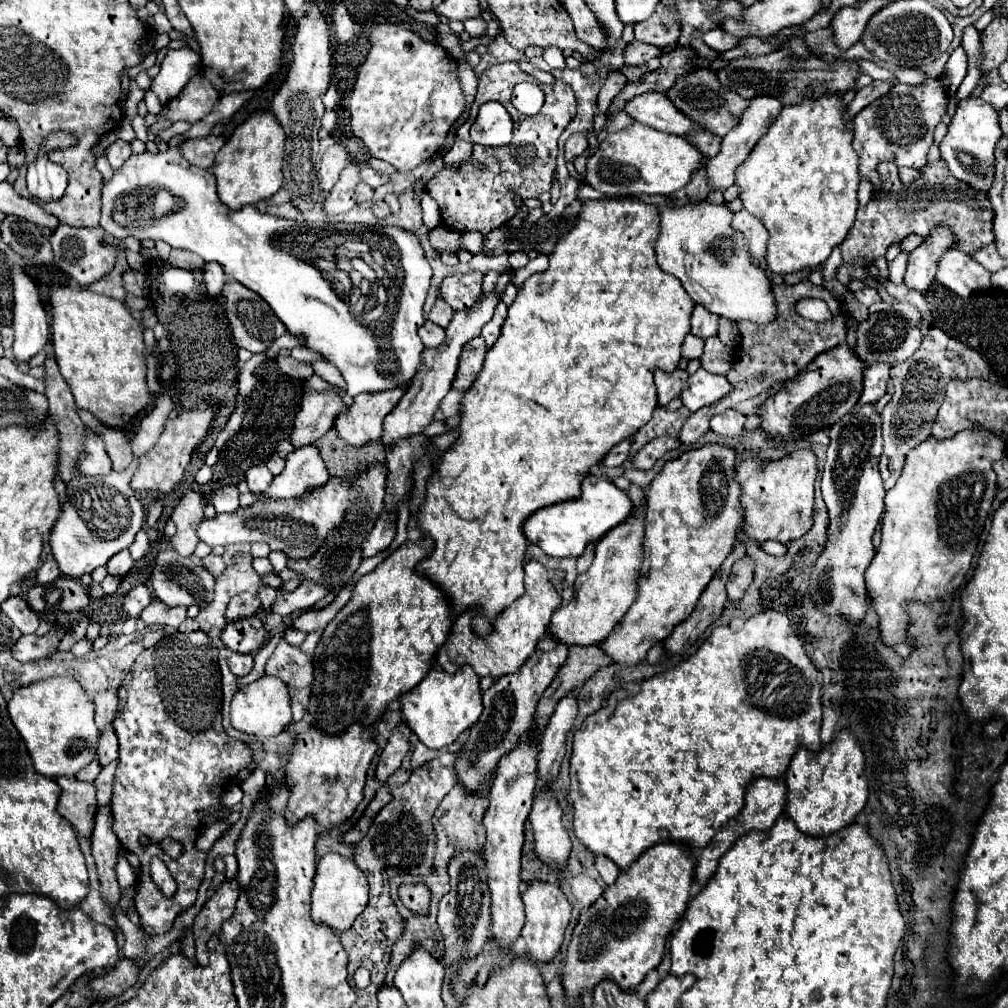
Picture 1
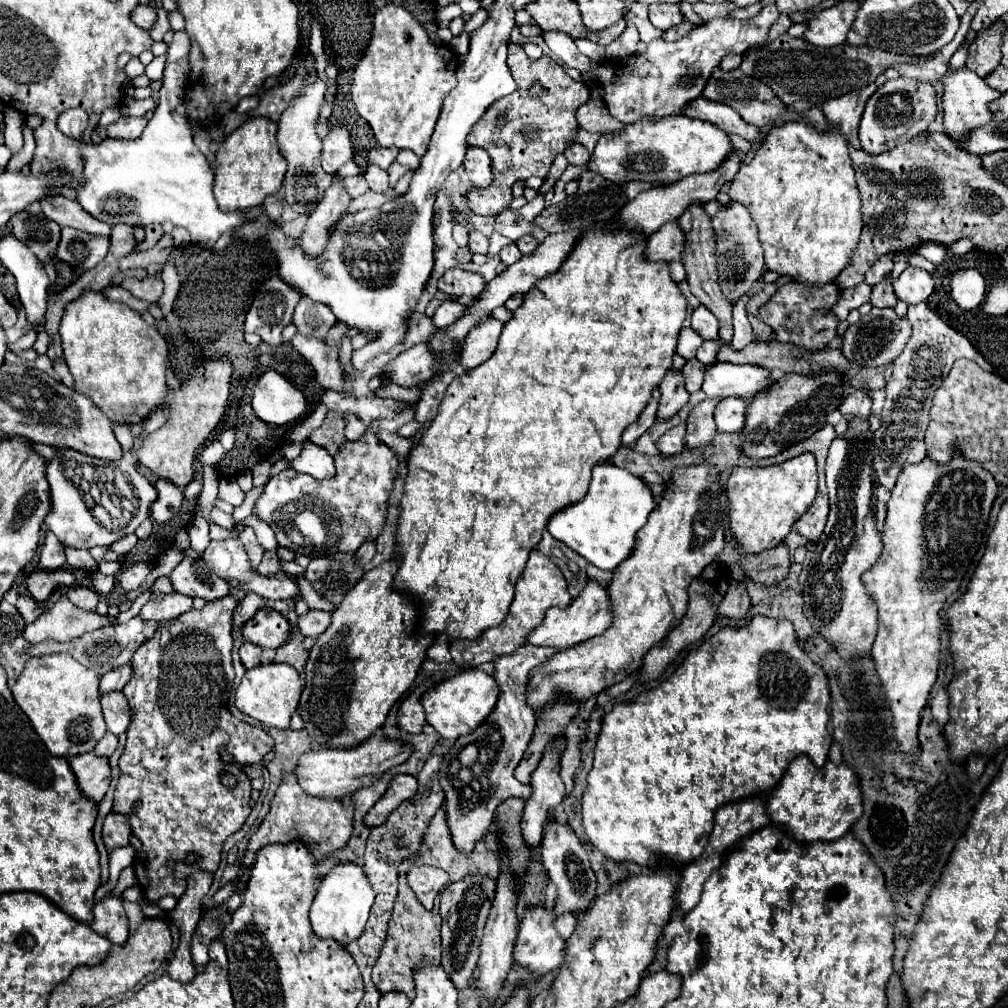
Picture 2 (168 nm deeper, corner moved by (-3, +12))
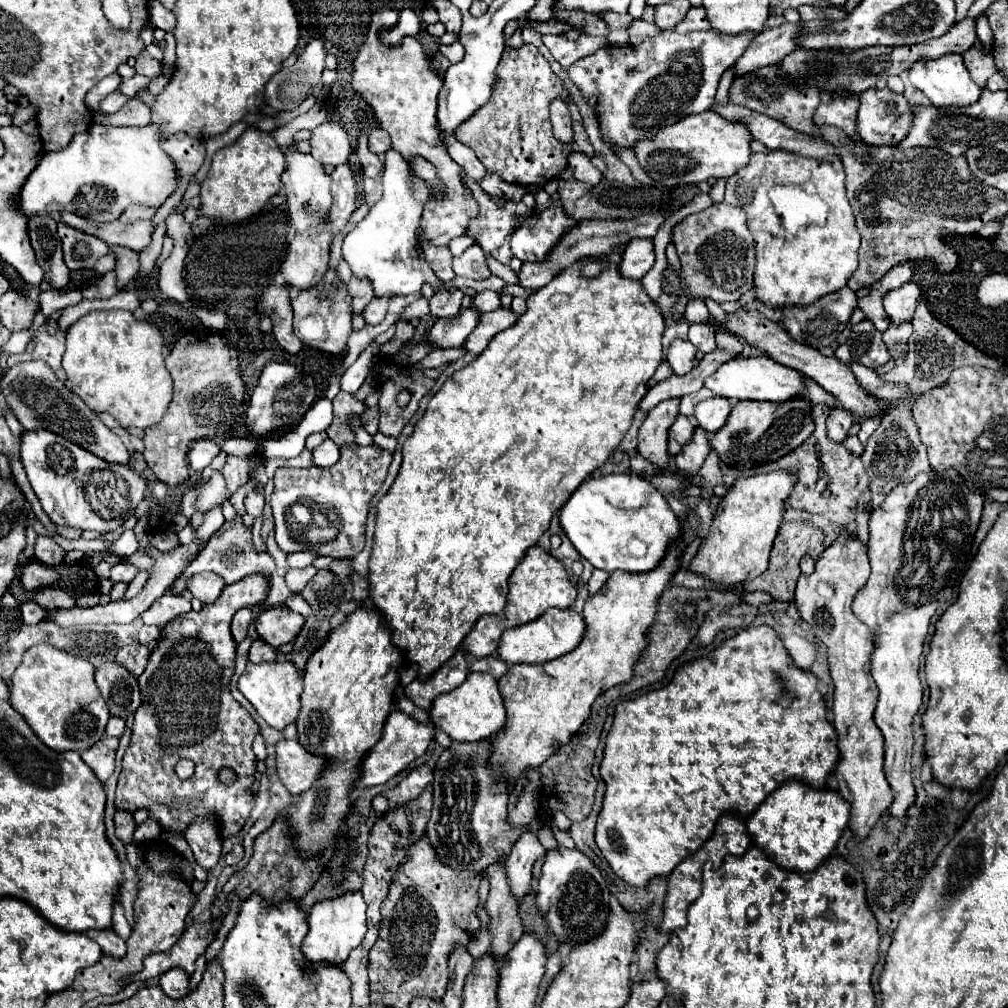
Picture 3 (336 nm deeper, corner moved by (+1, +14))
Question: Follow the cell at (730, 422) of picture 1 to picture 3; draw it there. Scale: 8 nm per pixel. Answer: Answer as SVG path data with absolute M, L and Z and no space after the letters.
M714 396L714 398L700 402L696 406L694 416L698 420L698 426L702 426L706 432L718 432L726 424L730 412L732 412L730 400L722 396Z

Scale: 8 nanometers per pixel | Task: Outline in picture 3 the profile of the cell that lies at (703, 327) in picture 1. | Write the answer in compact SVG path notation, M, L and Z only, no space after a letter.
M694 322L690 324L688 340L702 352L712 352L716 348L714 342L714 324L712 322Z

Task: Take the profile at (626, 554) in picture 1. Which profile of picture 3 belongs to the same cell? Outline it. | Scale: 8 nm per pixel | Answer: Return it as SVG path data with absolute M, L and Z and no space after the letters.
M552 608L552 610L544 612L540 618L536 618L534 622L522 624L522 626L512 628L512 630L506 630L502 634L502 640L500 640L498 656L504 662L510 662L510 664L548 662L548 660L554 660L554 658L574 650L582 642L584 632L586 632L586 622L584 622L582 614L578 614L578 612L570 610L570 608L566 608L566 610Z

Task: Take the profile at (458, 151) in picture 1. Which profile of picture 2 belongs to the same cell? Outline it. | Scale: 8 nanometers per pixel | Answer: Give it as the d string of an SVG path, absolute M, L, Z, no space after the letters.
M474 146L468 148L464 168L466 168L474 186L486 188L492 184L492 162L490 162L490 156L486 150L474 148Z

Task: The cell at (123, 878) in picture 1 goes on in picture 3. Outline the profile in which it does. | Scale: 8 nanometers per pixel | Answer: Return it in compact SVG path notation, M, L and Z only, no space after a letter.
M114 900L112 908L114 908L114 916L112 916L112 928L116 930L116 934L120 934L120 936L126 940L126 938L128 938L128 934L132 932L132 928L130 928L128 920L124 918L124 908L122 908L122 904L120 904L118 900Z

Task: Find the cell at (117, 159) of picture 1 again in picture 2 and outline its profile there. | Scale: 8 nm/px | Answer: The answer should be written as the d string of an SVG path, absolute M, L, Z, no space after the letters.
M120 116L120 120L116 124L110 124L106 128L108 136L112 138L126 138L126 140L134 140L136 136L142 134L144 126L148 124L146 118L132 118L132 116Z

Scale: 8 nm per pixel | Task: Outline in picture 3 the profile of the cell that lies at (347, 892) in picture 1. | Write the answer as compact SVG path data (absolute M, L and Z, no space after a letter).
M350 890L338 898L316 902L308 912L308 926L310 930L302 942L302 954L306 956L306 960L312 964L314 962L342 964L348 958L350 950L356 948L366 934L366 902L360 890Z

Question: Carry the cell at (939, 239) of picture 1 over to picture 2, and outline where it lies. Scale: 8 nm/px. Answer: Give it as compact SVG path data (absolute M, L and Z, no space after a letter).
M906 268L894 280L894 294L898 296L898 300L904 300L906 304L920 304L928 300L932 290L934 290L934 280L926 270Z

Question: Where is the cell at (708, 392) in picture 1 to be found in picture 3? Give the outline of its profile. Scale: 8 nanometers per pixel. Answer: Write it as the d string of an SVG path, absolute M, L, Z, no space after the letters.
M766 356L758 358L734 358L722 364L712 376L706 378L704 386L712 390L716 396L738 398L738 400L768 400L768 402L786 402L788 398L804 394L802 374L786 368Z

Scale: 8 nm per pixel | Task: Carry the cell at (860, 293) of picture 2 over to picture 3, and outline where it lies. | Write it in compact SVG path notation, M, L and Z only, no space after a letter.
M844 288L838 290L836 294L828 294L828 298L820 298L820 302L812 302L812 306L790 306L788 310L784 310L784 328L800 344L812 348L832 346L836 338L842 334L856 306L858 306L858 294L850 288Z

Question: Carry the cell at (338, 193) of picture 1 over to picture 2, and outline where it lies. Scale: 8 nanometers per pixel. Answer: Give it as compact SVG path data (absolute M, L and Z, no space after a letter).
M336 176L320 204L314 208L314 212L308 218L308 224L304 226L304 232L300 234L298 246L308 258L318 258L328 244L332 228L340 222L340 218L348 212L350 196L344 192L342 178Z

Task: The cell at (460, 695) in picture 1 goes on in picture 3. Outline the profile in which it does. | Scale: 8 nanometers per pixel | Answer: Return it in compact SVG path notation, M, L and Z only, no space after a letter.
M470 672L464 684L460 684L452 692L440 694L432 702L430 720L434 722L434 726L444 730L452 740L460 742L474 742L494 736L496 732L502 730L506 722L506 710L502 704L502 696L498 692L498 682L490 674Z

